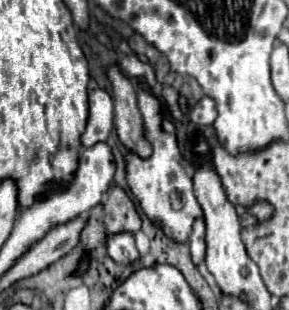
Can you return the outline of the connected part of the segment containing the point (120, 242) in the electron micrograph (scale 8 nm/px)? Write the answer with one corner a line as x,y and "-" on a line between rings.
120,232
120,234
108,236
106,250
108,250
110,258
118,264
132,264
134,260
138,260
138,250
134,244
134,236
130,232

